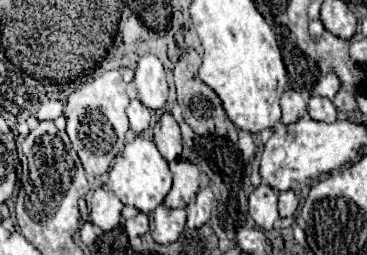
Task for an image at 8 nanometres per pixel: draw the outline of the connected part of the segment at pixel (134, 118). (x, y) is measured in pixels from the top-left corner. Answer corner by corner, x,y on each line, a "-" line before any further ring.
132,100
128,104
128,108
126,108
126,114
128,114
128,120
130,120
130,130
134,134
140,134
140,132
144,132
150,126
152,112
140,100

